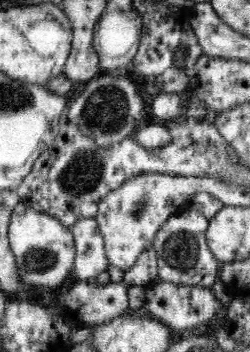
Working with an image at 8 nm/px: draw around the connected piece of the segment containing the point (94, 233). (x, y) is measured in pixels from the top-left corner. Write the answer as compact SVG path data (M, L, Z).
M86 218L76 223L72 233L75 239L72 273L78 281L104 280L109 259L95 218Z

